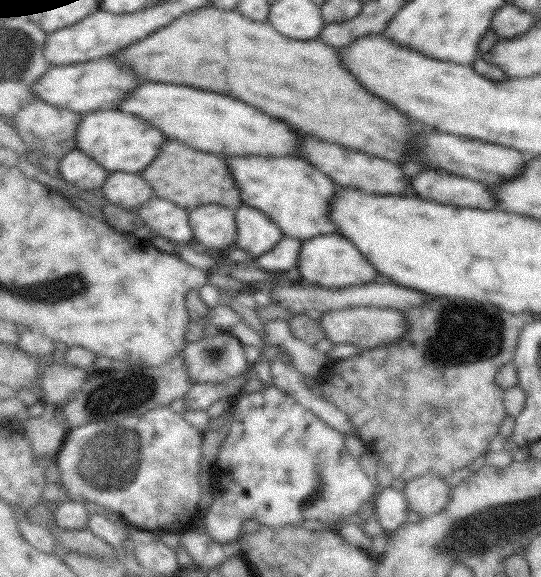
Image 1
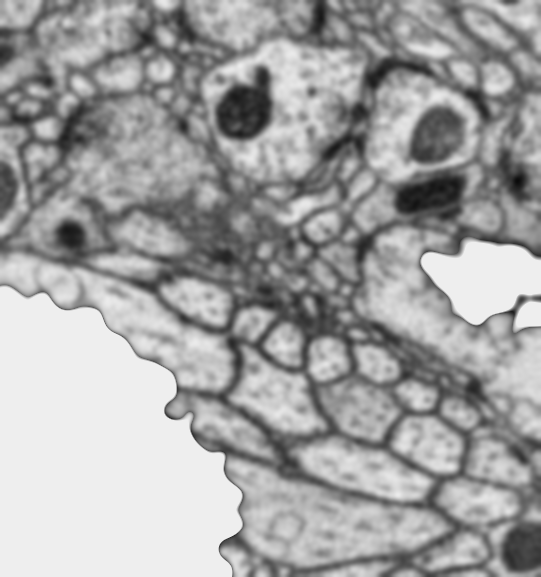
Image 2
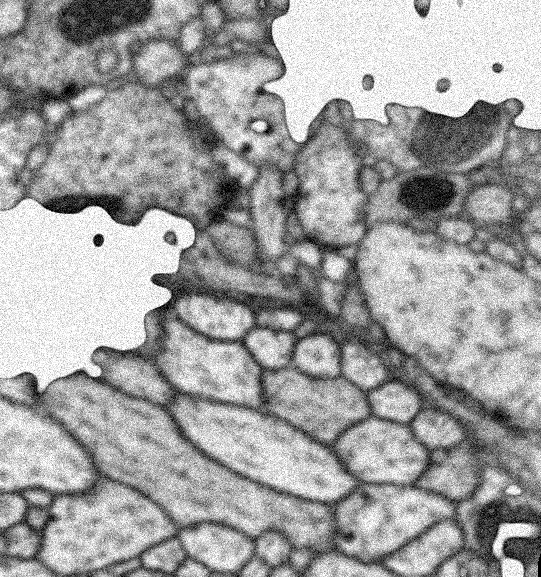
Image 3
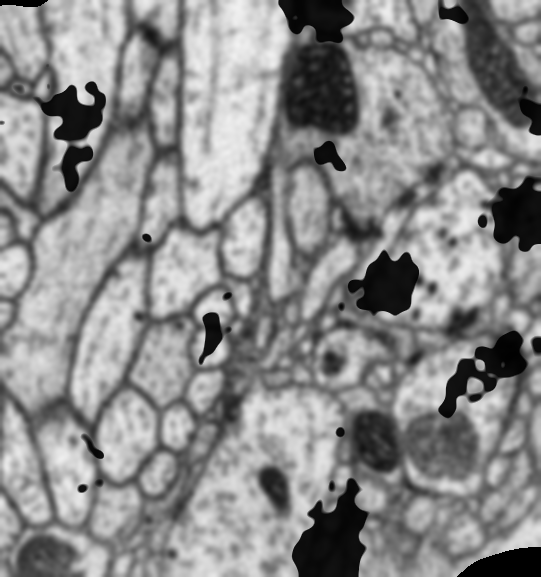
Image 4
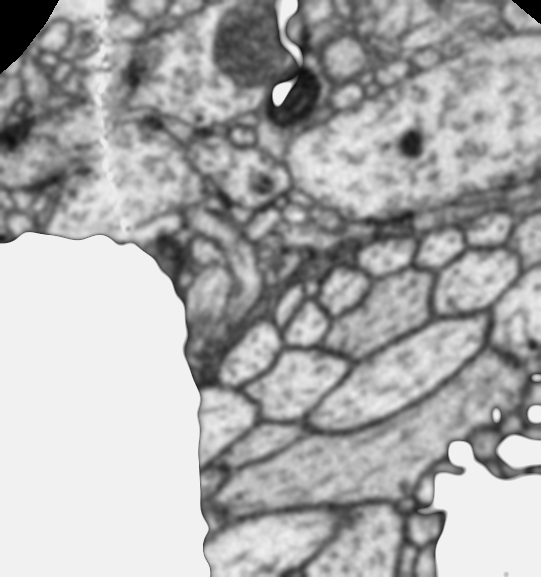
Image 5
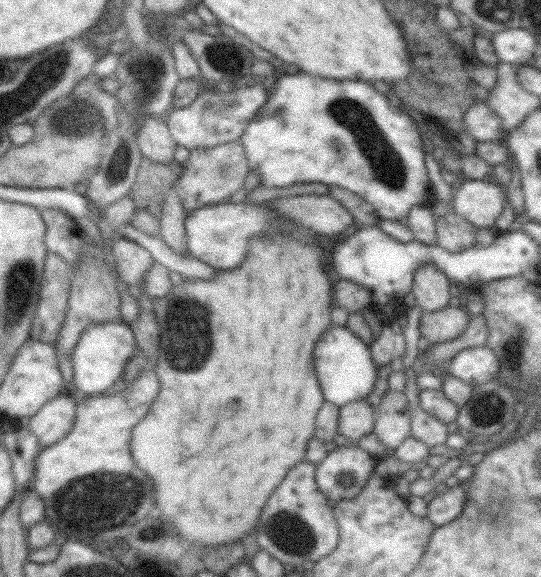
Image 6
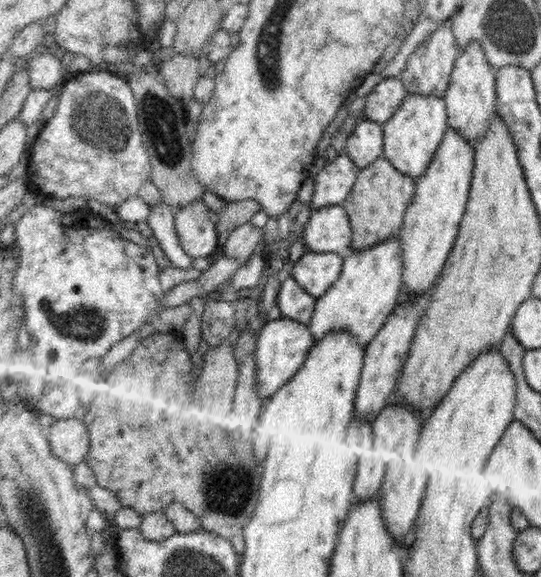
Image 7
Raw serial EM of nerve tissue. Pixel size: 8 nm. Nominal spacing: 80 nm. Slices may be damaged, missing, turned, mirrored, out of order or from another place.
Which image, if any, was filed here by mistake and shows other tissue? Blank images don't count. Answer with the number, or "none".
6

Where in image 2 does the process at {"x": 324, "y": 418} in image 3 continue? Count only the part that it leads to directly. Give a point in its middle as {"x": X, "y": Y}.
{"x": 365, "y": 412}

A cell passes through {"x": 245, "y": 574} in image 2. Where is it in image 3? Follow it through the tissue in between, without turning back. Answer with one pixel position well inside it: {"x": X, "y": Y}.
{"x": 223, "y": 549}

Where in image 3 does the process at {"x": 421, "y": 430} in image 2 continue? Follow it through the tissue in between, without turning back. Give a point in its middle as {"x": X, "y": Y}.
{"x": 377, "y": 452}

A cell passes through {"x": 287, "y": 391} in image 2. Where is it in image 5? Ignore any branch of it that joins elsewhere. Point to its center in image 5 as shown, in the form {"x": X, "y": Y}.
{"x": 290, "y": 390}

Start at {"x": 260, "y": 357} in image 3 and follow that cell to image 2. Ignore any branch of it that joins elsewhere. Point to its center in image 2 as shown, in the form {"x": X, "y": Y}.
{"x": 285, "y": 343}

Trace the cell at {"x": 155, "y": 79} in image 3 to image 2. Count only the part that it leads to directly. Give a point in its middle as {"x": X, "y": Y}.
{"x": 122, "y": 73}

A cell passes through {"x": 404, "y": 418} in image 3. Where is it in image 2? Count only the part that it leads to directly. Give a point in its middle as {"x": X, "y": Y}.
{"x": 414, "y": 395}

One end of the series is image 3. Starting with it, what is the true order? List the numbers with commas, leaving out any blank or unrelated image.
3, 5, 4, 1, 7, 2

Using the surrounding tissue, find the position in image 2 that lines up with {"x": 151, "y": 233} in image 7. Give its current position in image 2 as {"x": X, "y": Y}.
{"x": 327, "y": 180}

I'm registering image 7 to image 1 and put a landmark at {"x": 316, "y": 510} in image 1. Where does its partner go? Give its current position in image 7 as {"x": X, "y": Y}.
{"x": 37, "y": 321}

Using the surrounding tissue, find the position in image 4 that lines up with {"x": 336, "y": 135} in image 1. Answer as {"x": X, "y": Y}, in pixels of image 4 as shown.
{"x": 123, "y": 238}

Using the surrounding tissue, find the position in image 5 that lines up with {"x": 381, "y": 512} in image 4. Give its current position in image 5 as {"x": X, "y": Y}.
{"x": 349, "y": 39}

